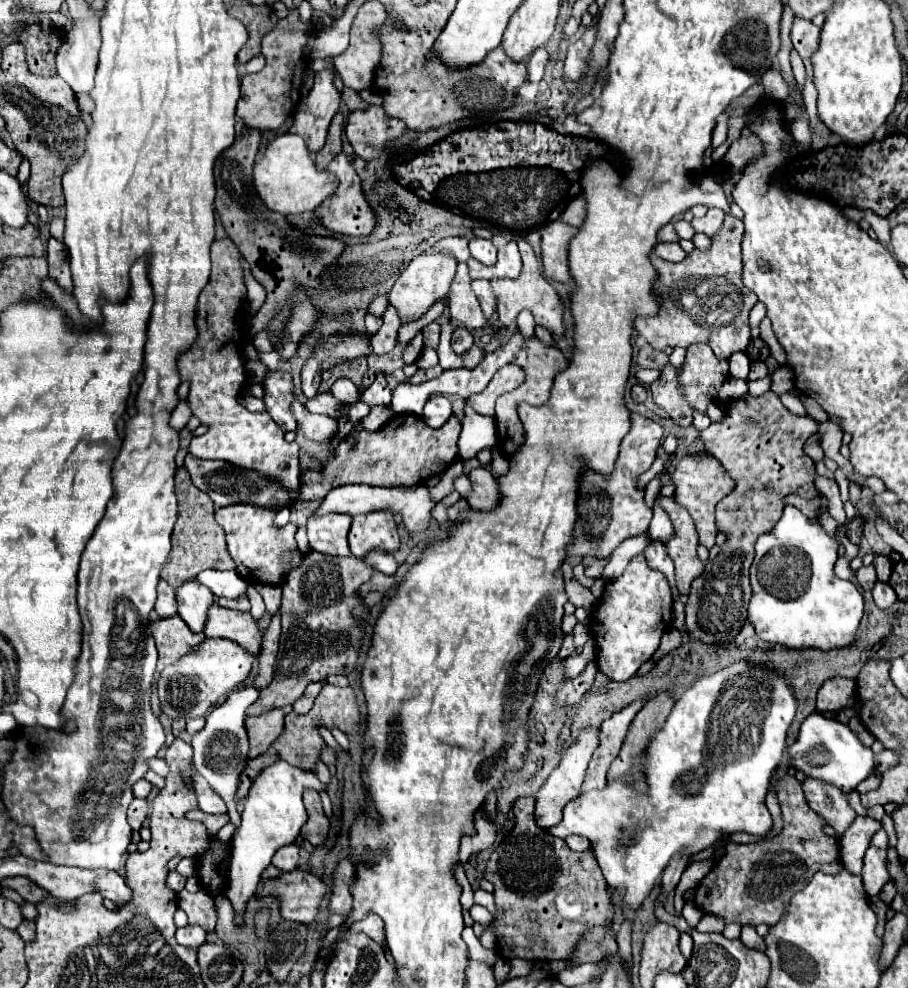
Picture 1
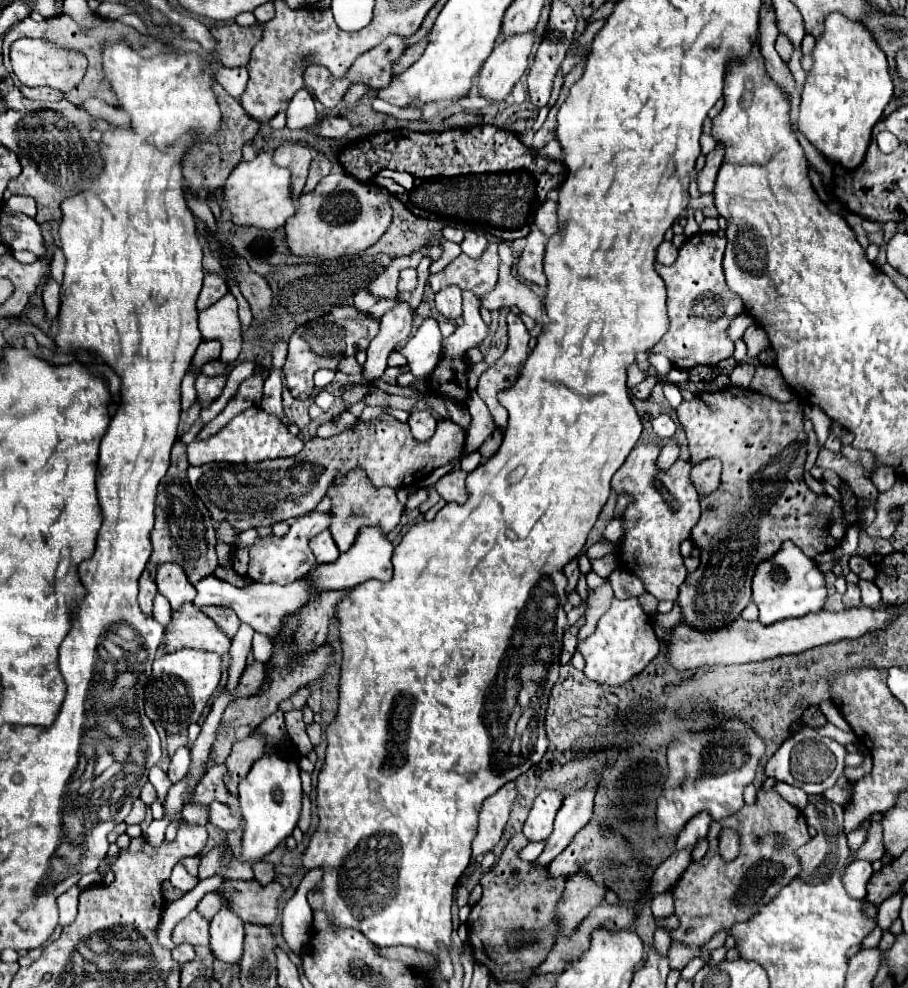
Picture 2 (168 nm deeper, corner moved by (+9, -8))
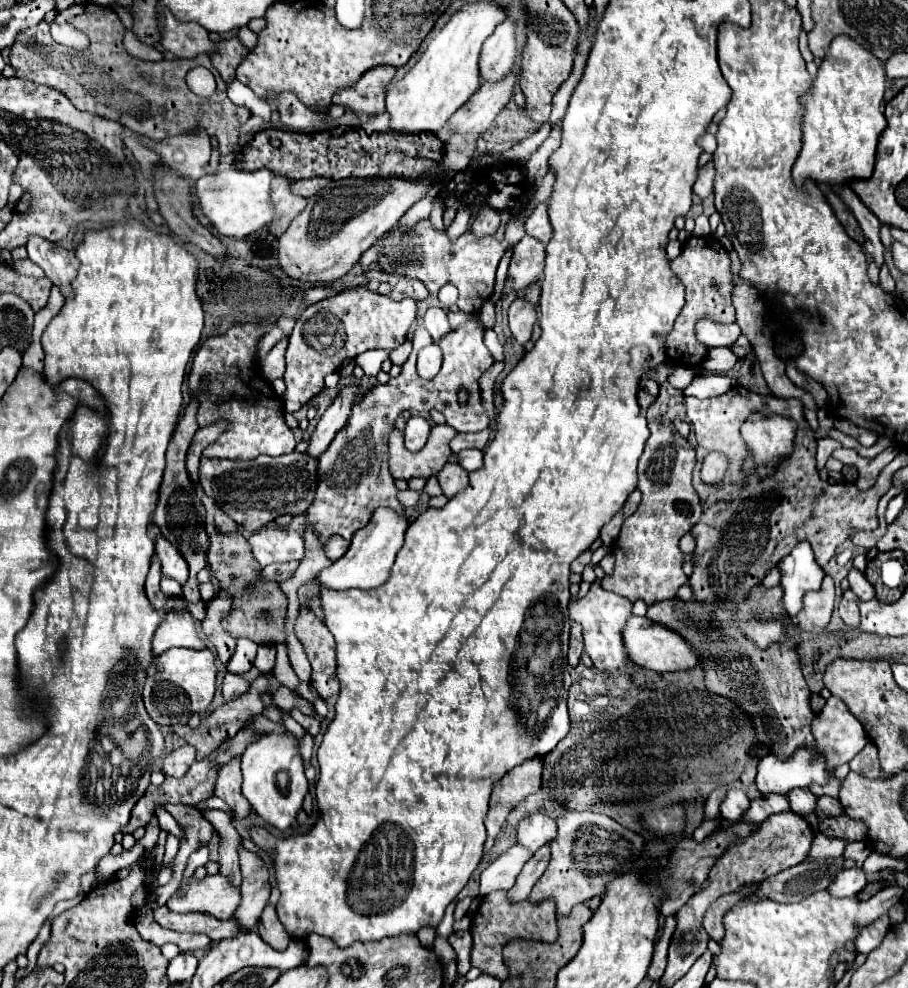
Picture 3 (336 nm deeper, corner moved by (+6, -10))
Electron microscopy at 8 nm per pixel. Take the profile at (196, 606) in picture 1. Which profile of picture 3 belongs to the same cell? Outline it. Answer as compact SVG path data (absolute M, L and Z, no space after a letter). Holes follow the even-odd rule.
M159 534L157 540L155 540L155 552L159 554L163 574L175 578L179 584L185 584L187 574L189 574L187 564L185 564L185 558L183 558L181 552L177 552L177 550L173 548L173 544L169 544L169 540L165 540L161 534Z

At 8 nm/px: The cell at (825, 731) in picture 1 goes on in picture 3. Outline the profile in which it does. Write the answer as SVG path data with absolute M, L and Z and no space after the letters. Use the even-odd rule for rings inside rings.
M799 748L789 760L781 762L775 756L765 756L755 778L757 790L765 794L789 794L793 788L809 784L825 784L831 770L817 748Z

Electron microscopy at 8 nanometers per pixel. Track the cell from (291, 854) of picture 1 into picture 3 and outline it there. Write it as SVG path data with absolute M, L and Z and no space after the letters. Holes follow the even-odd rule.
M241 848L239 858L241 858L243 884L241 884L241 904L233 914L233 918L239 922L243 932L249 932L257 924L269 900L269 872L263 860L251 850Z

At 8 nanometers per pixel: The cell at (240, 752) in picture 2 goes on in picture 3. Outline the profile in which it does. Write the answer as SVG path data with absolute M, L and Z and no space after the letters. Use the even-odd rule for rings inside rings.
M235 758L231 764L227 764L227 766L223 766L219 770L215 796L219 796L219 798L225 800L225 804L233 812L233 818L247 818L249 812L251 812L251 806L245 800L245 796L241 794L241 782L243 782L243 778L241 778L239 762L241 762L241 758Z

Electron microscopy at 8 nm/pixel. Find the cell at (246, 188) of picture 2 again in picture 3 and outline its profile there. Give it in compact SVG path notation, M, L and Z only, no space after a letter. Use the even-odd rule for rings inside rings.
M265 168L257 172L223 170L217 174L205 174L201 180L197 180L197 202L213 230L217 230L221 236L245 238L271 222L273 206L269 202L269 182L271 172Z

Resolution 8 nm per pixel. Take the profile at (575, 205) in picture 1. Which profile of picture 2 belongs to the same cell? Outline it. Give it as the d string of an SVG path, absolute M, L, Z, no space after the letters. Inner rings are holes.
M546 200L534 214L534 226L546 236L554 236L558 232L558 204L556 200Z

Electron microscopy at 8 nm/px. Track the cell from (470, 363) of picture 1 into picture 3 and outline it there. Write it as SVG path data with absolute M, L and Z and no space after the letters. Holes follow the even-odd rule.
M495 362L479 380L481 384L481 396L483 396L483 402L485 402L485 408L489 412L489 418L495 416L495 408L493 408L493 384L495 384L495 378L499 376L499 372L503 370L503 362Z

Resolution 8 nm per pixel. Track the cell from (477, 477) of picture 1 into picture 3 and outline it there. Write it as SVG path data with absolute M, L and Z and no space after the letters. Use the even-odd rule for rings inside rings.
M447 462L445 468L437 474L437 478L439 478L441 490L447 498L455 496L457 492L461 492L467 486L467 470L453 462Z

